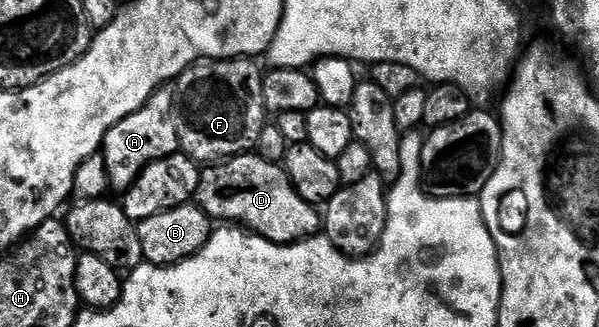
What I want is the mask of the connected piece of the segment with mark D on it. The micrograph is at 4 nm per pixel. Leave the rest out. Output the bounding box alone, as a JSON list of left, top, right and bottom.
[196,151,322,245]

